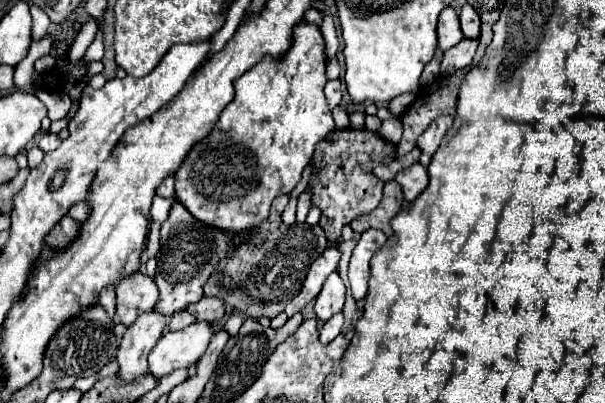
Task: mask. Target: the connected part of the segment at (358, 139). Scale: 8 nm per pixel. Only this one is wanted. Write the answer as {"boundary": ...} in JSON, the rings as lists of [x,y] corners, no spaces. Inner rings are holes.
{"boundary":[[[333,130],[329,132],[315,148],[313,158],[311,158],[311,178],[309,178],[309,188],[311,188],[311,204],[321,210],[321,220],[319,226],[325,230],[325,236],[329,244],[335,244],[341,238],[341,228],[349,224],[353,218],[361,214],[369,214],[371,210],[377,208],[381,202],[381,192],[383,192],[383,182],[373,174],[373,166],[377,164],[389,164],[395,160],[395,146],[387,140],[383,140],[377,132],[371,130]]]}

